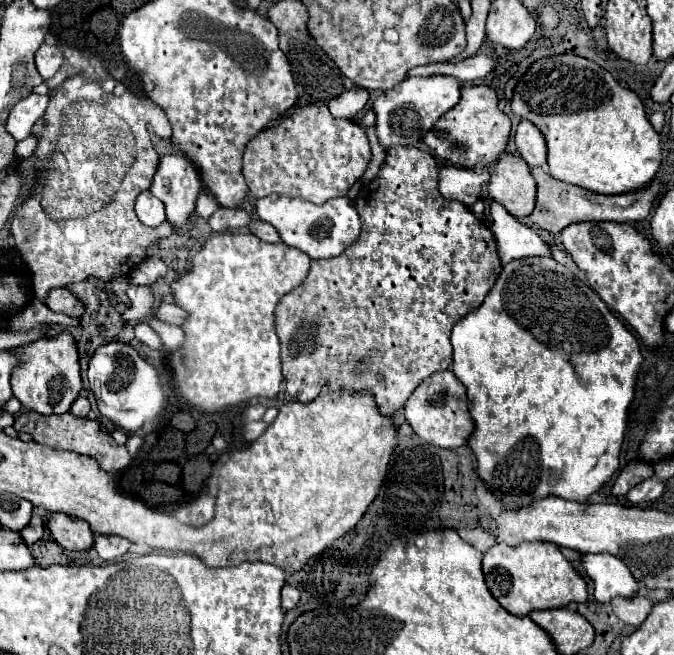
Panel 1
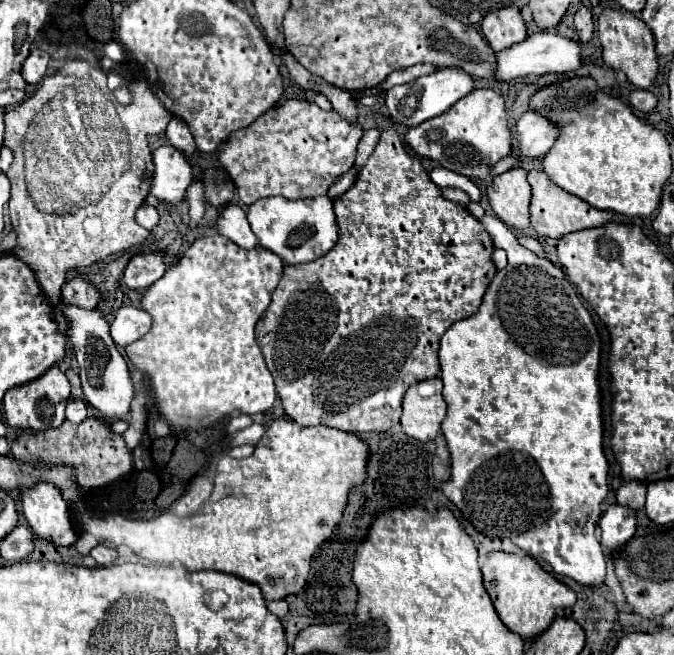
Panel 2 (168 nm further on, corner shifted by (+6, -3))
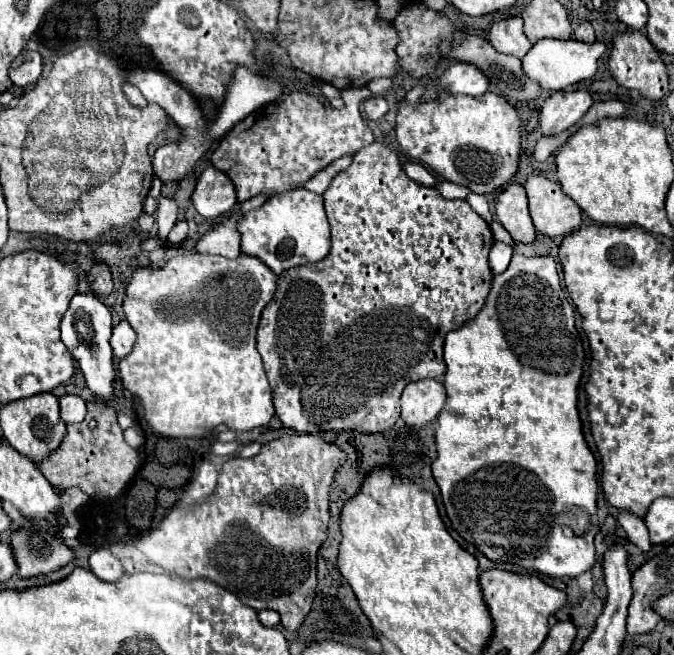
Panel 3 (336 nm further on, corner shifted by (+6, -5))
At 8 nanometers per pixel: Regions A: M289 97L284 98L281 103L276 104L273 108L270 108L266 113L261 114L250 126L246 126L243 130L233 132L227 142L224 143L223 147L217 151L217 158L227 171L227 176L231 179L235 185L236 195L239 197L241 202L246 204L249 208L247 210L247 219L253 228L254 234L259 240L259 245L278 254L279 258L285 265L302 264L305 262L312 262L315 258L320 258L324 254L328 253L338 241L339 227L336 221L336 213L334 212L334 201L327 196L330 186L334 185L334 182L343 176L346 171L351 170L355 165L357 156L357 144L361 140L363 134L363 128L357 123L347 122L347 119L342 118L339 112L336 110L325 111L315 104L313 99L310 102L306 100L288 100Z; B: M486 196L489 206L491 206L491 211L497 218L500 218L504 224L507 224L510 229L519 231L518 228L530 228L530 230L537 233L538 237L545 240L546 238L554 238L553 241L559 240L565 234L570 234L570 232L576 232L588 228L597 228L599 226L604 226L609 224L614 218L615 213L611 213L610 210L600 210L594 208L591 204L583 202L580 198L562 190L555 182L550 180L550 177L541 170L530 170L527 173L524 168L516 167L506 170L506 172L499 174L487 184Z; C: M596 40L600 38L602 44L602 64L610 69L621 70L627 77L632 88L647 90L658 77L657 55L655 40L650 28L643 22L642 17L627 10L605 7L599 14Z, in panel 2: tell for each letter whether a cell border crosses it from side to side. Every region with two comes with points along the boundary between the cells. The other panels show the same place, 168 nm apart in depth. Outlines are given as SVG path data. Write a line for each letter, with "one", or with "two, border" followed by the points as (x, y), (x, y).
A: two, border (326, 195), (305, 199), (289, 199), (281, 195), (266, 196), (257, 199), (249, 207)
B: two, border (527, 173), (526, 179), (530, 186), (530, 203), (528, 207), (530, 227)
C: one

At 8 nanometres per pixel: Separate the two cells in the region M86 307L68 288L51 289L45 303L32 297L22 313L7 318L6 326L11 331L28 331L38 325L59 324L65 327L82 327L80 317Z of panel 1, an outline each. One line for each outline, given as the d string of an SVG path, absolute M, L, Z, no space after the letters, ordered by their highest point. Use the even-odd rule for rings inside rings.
M68 288L51 289L45 304L54 313L64 313L69 317L80 318L86 311L86 307Z
M32 297L32 301L22 313L7 318L6 326L11 331L28 331L38 325L59 324L65 327L82 327L78 317L69 317L64 313L54 313L45 303Z

